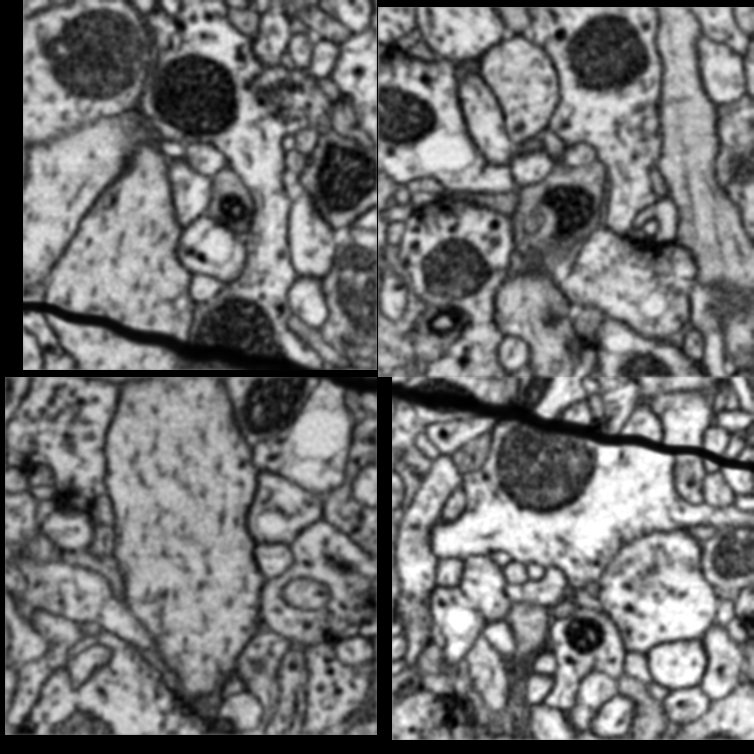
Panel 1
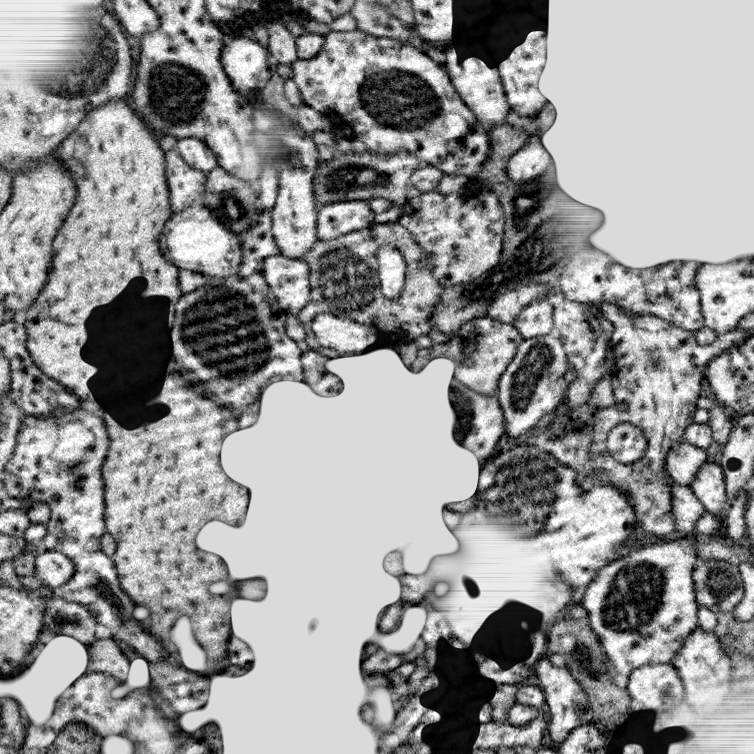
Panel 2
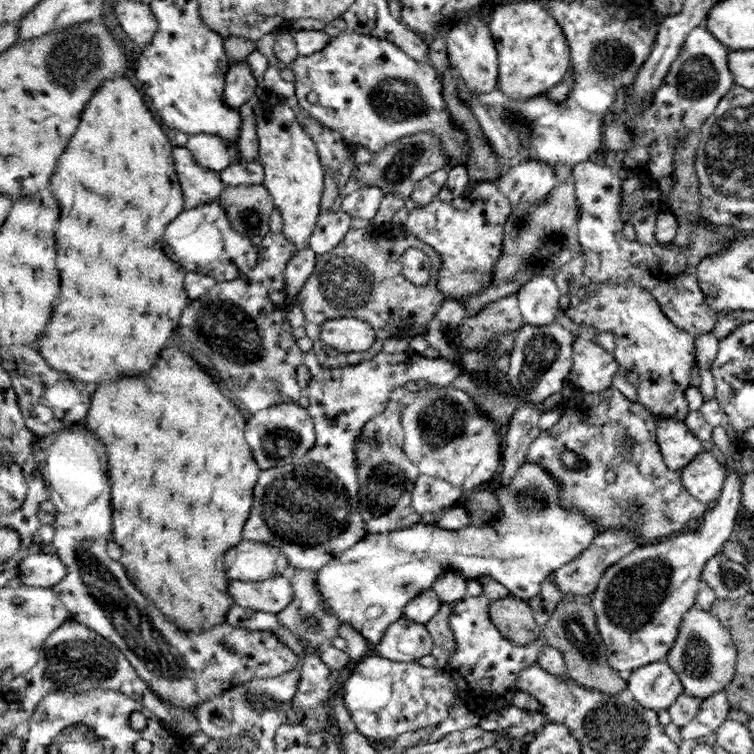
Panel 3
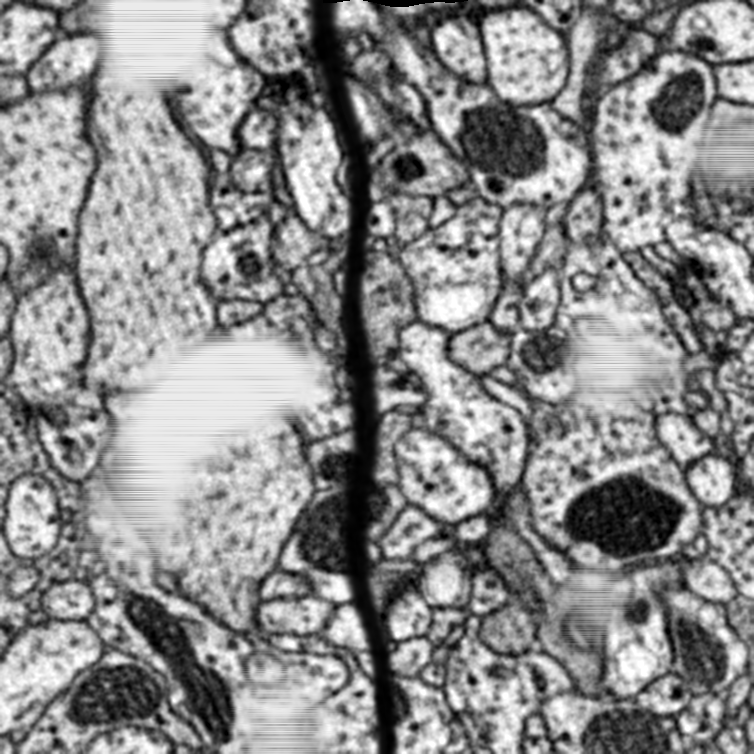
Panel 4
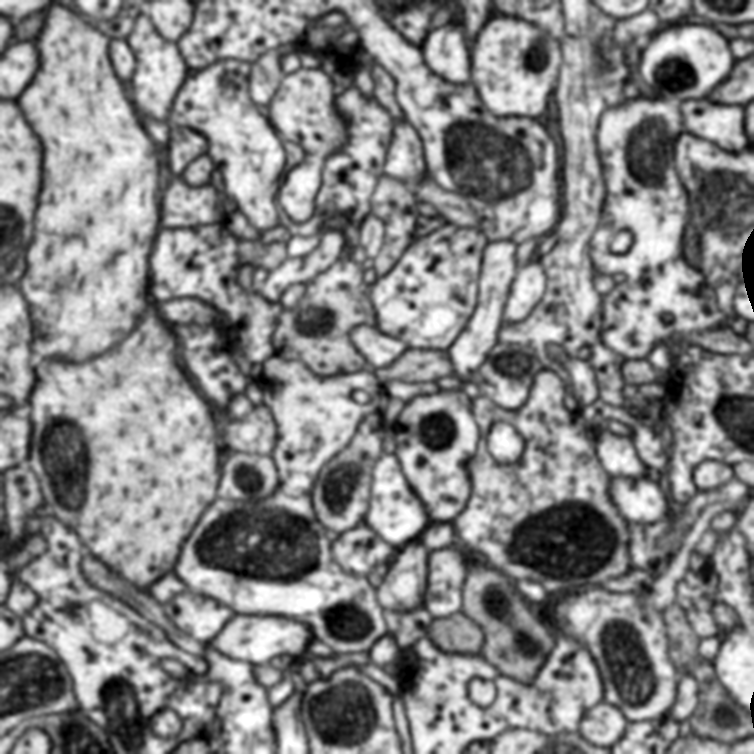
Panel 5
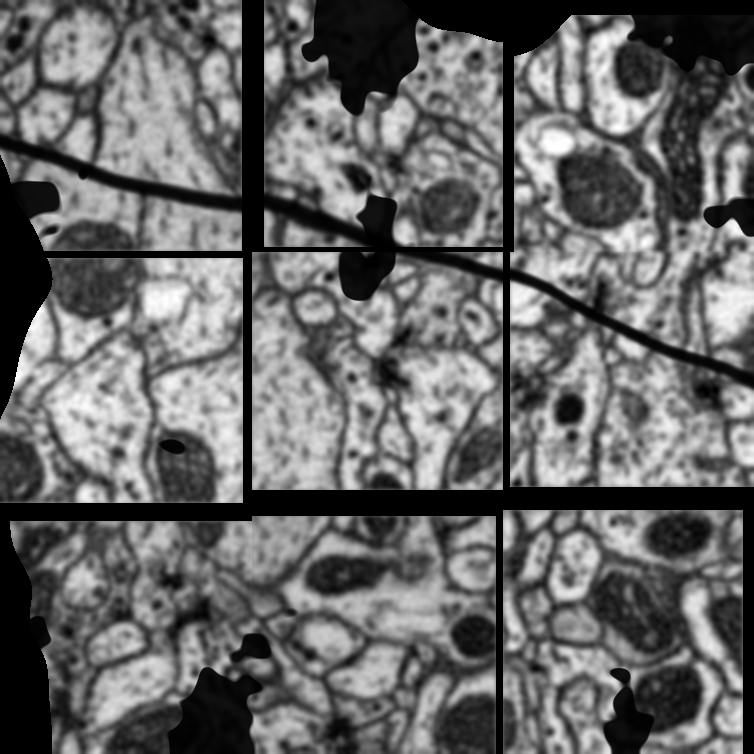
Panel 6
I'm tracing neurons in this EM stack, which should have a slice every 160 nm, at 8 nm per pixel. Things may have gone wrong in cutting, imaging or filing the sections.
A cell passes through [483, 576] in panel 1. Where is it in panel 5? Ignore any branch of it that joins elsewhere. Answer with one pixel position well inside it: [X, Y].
[443, 721]

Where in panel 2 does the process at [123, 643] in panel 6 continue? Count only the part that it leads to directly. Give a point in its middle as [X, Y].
[55, 569]

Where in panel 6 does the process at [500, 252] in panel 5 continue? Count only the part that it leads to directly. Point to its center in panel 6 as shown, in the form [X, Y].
[568, 408]

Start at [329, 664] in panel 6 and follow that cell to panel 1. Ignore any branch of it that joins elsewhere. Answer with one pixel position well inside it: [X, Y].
[274, 560]

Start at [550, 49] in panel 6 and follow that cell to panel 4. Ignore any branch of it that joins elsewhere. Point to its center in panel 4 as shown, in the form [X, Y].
[459, 42]

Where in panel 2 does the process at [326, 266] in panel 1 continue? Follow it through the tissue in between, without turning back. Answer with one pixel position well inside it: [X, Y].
[295, 219]

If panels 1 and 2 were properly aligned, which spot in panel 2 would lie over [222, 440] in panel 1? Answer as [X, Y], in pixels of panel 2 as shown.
[213, 479]

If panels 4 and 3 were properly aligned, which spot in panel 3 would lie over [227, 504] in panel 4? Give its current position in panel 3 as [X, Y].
[185, 479]

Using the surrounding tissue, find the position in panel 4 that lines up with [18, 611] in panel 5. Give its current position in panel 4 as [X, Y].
[104, 623]

